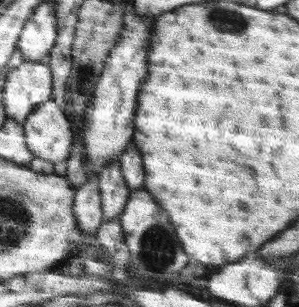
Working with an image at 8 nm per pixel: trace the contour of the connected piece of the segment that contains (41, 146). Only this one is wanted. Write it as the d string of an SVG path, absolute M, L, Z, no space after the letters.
M54 101L38 105L23 124L26 146L33 157L53 163L66 161L72 147L72 125Z

